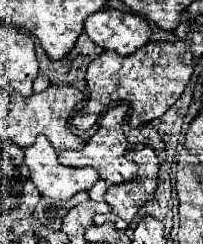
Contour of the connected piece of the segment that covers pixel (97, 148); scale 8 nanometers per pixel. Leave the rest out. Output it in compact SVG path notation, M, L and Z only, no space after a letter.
M124 105L112 109L106 117L102 117L98 131L90 137L90 141L86 143L86 147L80 149L80 151L62 151L60 157L58 157L60 163L66 165L66 167L94 167L100 173L100 177L106 183L110 183L110 185L132 181L138 175L138 165L134 165L134 161L126 159L128 141L126 141L124 131L122 131L124 115L126 115L126 107Z

